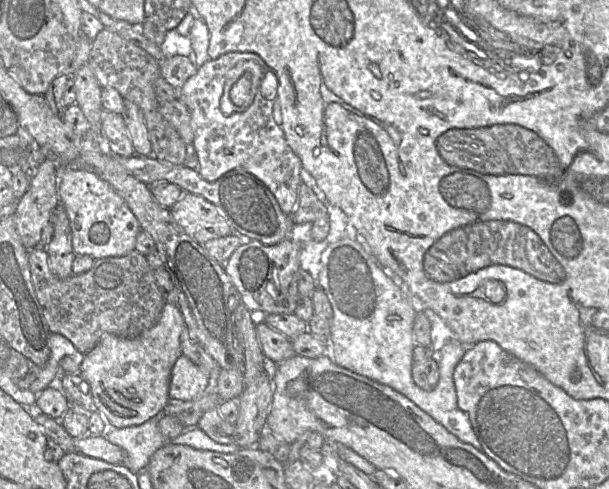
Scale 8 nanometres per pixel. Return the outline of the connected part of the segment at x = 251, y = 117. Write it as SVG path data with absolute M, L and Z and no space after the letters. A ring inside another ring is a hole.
M229 52L221 55L215 60L209 60L198 68L197 73L189 78L178 91L178 100L189 110L191 127L193 130L192 145L198 157L198 173L208 181L214 182L227 172L235 168L243 168L247 172L260 179L272 192L281 210L290 215L297 205L298 188L301 183L300 170L301 161L288 146L281 127L275 122L273 116L274 101L269 100L257 91L252 104L243 112L225 116L220 109L220 99L223 94L227 72L239 61L252 60L268 71L272 71L262 58L253 52Z

